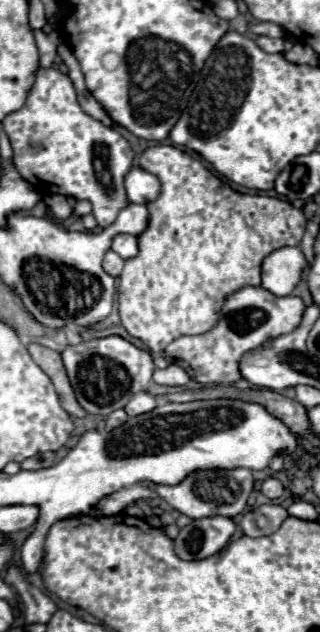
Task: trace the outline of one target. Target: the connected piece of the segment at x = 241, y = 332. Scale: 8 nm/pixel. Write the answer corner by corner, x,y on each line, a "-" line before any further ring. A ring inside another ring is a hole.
262,286
254,288
242,288
240,292
232,294
222,312
220,312
220,320
218,326
212,328
206,334
198,334
198,336
182,336
174,342
170,342
164,350
168,362
174,362
178,366
182,366
188,376
200,384
232,384
238,382
240,370
238,370
238,362
242,358
244,352
258,348
260,344
264,344
268,338
276,338
282,334
288,334
292,330
296,330
296,326
300,326
302,316
304,316
304,302
298,296
274,296
272,292
264,290

